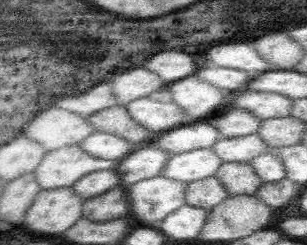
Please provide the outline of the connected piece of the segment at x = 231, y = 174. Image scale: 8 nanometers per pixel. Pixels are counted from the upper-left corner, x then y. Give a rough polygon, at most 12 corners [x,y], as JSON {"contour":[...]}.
{"contour":[[221,163],[214,178],[229,197],[262,184],[249,163]]}

